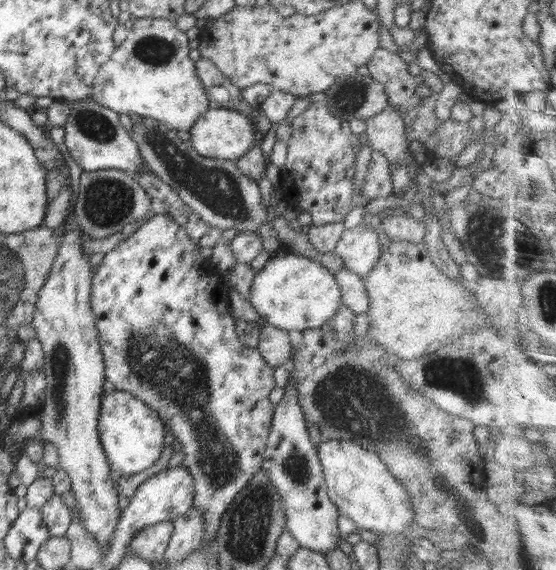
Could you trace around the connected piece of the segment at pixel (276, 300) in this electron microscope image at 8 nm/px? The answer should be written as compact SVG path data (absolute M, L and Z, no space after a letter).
M294 253L269 257L265 266L254 274L248 303L259 313L261 322L279 329L315 329L333 317L342 304L341 288L331 270L316 260Z

